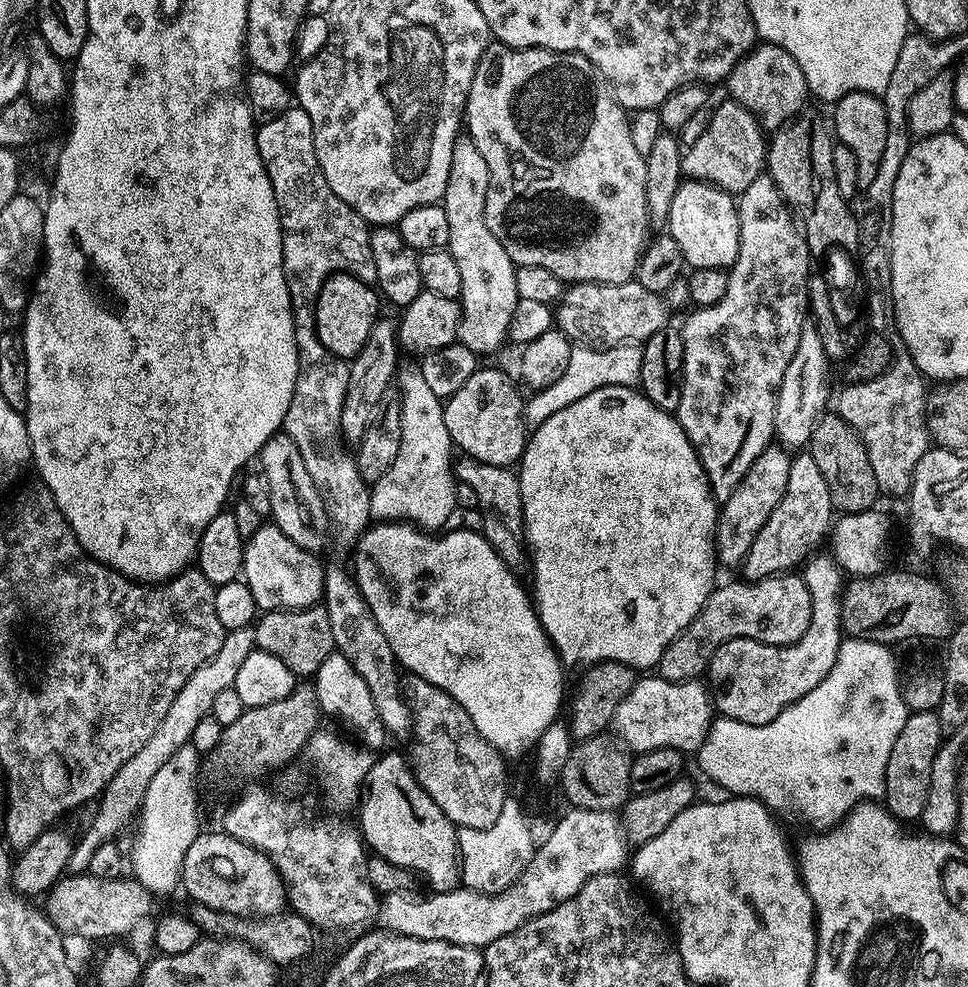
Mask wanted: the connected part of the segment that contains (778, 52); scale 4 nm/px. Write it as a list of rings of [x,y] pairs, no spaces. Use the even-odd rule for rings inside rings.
[[[757,43],[736,63],[726,81],[727,95],[742,105],[757,120],[765,133],[771,134],[777,128],[796,119],[805,111],[804,103],[810,100],[808,83],[798,70],[798,62],[773,44]]]

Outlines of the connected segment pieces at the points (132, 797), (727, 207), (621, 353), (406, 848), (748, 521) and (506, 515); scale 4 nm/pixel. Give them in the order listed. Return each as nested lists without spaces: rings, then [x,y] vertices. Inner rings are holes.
[[[251,627],[225,631],[222,646],[218,646],[218,654],[214,654],[214,658],[210,658],[202,666],[198,666],[198,670],[194,670],[194,674],[190,674],[190,678],[186,678],[186,686],[182,686],[182,690],[176,692],[174,702],[170,702],[170,710],[166,710],[166,718],[162,718],[162,722],[158,722],[154,734],[150,734],[149,740],[142,745],[142,750],[138,750],[138,754],[134,754],[130,758],[126,758],[126,762],[122,762],[118,774],[114,774],[114,778],[110,778],[110,782],[100,793],[98,803],[95,805],[95,807],[97,806],[96,813],[93,814],[88,829],[81,834],[80,841],[78,839],[75,841],[68,859],[67,871],[69,873],[87,873],[88,863],[94,850],[98,850],[98,846],[102,842],[116,840],[119,837],[119,832],[131,820],[133,823],[134,817],[143,805],[144,795],[150,786],[150,778],[154,778],[154,774],[158,774],[158,770],[162,770],[162,766],[166,766],[166,762],[170,762],[170,758],[180,747],[191,741],[194,726],[198,726],[198,722],[202,722],[202,718],[210,715],[217,694],[221,690],[235,685],[242,662],[246,662],[246,658],[250,658],[250,654],[255,648],[256,634]]]
[[[698,180],[681,183],[679,190],[674,194],[674,202],[670,202],[666,232],[674,238],[674,242],[678,242],[678,247],[682,249],[682,258],[689,269],[731,269],[732,263],[738,258],[738,246],[740,245],[740,210],[733,193],[723,192],[721,188]]]
[[[636,342],[619,344],[617,348],[573,347],[562,376],[544,389],[533,391],[525,399],[525,425],[535,426],[546,422],[546,418],[550,418],[550,414],[558,414],[558,410],[570,406],[570,402],[578,402],[578,398],[586,398],[586,394],[594,394],[594,390],[598,390],[602,386],[626,386],[631,388],[639,385],[643,353],[643,347]]]
[[[387,752],[380,754],[385,756],[377,755],[373,759],[372,769],[362,789],[362,799],[358,805],[359,835],[375,855],[408,868],[413,874],[419,874],[421,877],[424,875],[432,892],[451,892],[461,883],[460,847],[456,841],[457,825],[453,824],[450,818],[446,818],[446,814],[442,814],[438,802],[434,802],[434,798],[430,798],[430,794],[426,794],[426,790],[416,781],[416,773],[410,767],[409,761],[405,757],[403,760],[396,752]]]
[[[770,446],[758,454],[754,466],[738,482],[734,494],[723,501],[716,521],[716,559],[728,568],[743,565],[750,546],[754,546],[754,538],[762,526],[766,526],[766,518],[774,514],[774,506],[782,502],[786,494],[786,482],[790,478],[790,462],[792,456],[784,446]]]
[[[471,458],[455,461],[454,475],[457,481],[474,488],[477,494],[479,511],[484,511],[482,534],[490,542],[492,549],[513,570],[520,570],[526,564],[526,529],[524,526],[524,507],[520,497],[520,478],[512,468],[490,466]]]

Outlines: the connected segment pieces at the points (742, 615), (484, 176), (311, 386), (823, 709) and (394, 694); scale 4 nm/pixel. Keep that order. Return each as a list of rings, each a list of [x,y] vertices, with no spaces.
[[[781,574],[739,583],[721,583],[713,587],[700,613],[680,631],[670,646],[666,646],[658,665],[658,675],[663,680],[685,684],[688,680],[703,677],[714,650],[723,644],[793,644],[806,634],[806,626],[810,626],[812,599],[803,575]]]
[[[457,135],[450,158],[450,178],[446,182],[442,207],[446,222],[450,222],[450,238],[447,249],[458,262],[462,278],[460,295],[459,343],[477,354],[496,352],[508,340],[508,327],[512,324],[516,309],[516,269],[510,254],[502,250],[502,242],[490,234],[484,217],[486,190],[490,174],[486,158],[474,146],[471,136]]]
[[[289,106],[282,114],[278,114],[278,118],[257,127],[256,141],[258,154],[270,178],[270,186],[274,186],[274,198],[280,211],[280,229],[284,231],[282,234],[284,273],[292,299],[296,345],[300,351],[300,373],[294,386],[294,398],[290,398],[290,410],[286,410],[283,431],[292,439],[294,446],[298,446],[298,454],[302,454],[304,472],[310,474],[314,486],[320,491],[327,523],[331,527],[332,524],[336,527],[336,536],[342,543],[351,545],[364,535],[372,520],[370,510],[372,493],[369,484],[359,476],[355,459],[344,450],[345,445],[339,434],[342,402],[346,398],[346,386],[350,382],[349,361],[333,356],[326,350],[326,346],[322,346],[316,333],[316,299],[325,280],[336,272],[349,272],[351,276],[356,276],[360,280],[375,281],[374,254],[370,254],[368,237],[370,228],[356,211],[346,206],[342,198],[338,198],[338,194],[334,194],[334,190],[330,190],[318,166],[312,127],[306,110],[302,110],[299,106]]]
[[[841,646],[838,650],[838,658],[834,662],[834,670],[830,670],[830,674],[826,674],[826,678],[822,678],[822,682],[818,682],[818,686],[814,686],[814,690],[810,690],[810,694],[806,694],[802,698],[798,698],[798,702],[794,702],[790,707],[784,708],[782,714],[778,714],[778,718],[774,718],[774,722],[766,722],[765,724],[747,724],[746,722],[738,722],[737,720],[731,720],[725,716],[713,719],[712,724],[708,727],[708,733],[706,738],[702,742],[699,752],[695,753],[694,760],[700,763],[700,768],[717,784],[720,788],[725,788],[725,793],[731,794],[736,798],[751,798],[759,800],[763,807],[769,810],[776,810],[775,808],[797,808],[806,819],[810,820],[814,824],[824,824],[820,826],[832,826],[837,822],[844,819],[857,804],[861,802],[871,801],[873,798],[880,798],[884,795],[884,775],[886,774],[886,762],[890,762],[890,746],[894,746],[895,740],[898,738],[898,733],[902,730],[902,726],[906,726],[906,718],[910,714],[910,709],[904,705],[904,699],[900,693],[901,681],[898,679],[898,672],[896,676],[896,660],[892,657],[893,649],[888,646],[852,646],[856,648],[848,648],[848,646]]]
[[[329,563],[324,576],[322,606],[330,614],[330,630],[334,630],[335,651],[349,660],[370,688],[370,697],[373,698],[377,714],[387,731],[392,734],[407,733],[410,728],[410,708],[402,695],[402,680],[400,684],[396,677],[396,655],[390,650],[390,642],[386,642],[386,634],[382,634],[370,606],[364,601],[364,595],[356,585],[355,575],[349,569],[347,572],[340,564]]]

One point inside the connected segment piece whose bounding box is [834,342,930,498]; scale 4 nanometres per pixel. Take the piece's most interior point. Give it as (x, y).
(887, 412)

